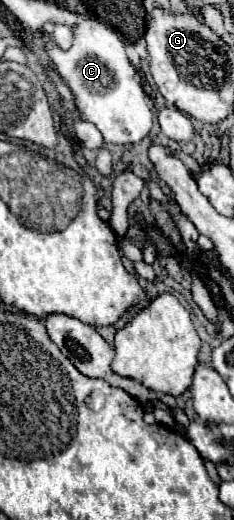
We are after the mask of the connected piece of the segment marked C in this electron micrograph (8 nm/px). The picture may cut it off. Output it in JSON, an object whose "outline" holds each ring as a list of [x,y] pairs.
{"outline":[[[84,18],[72,28],[72,48],[62,50],[56,40],[44,40],[44,50],[60,78],[74,94],[74,102],[82,120],[96,124],[104,142],[138,144],[152,128],[152,100],[142,88],[142,80],[126,56],[124,38],[108,24]]]}

